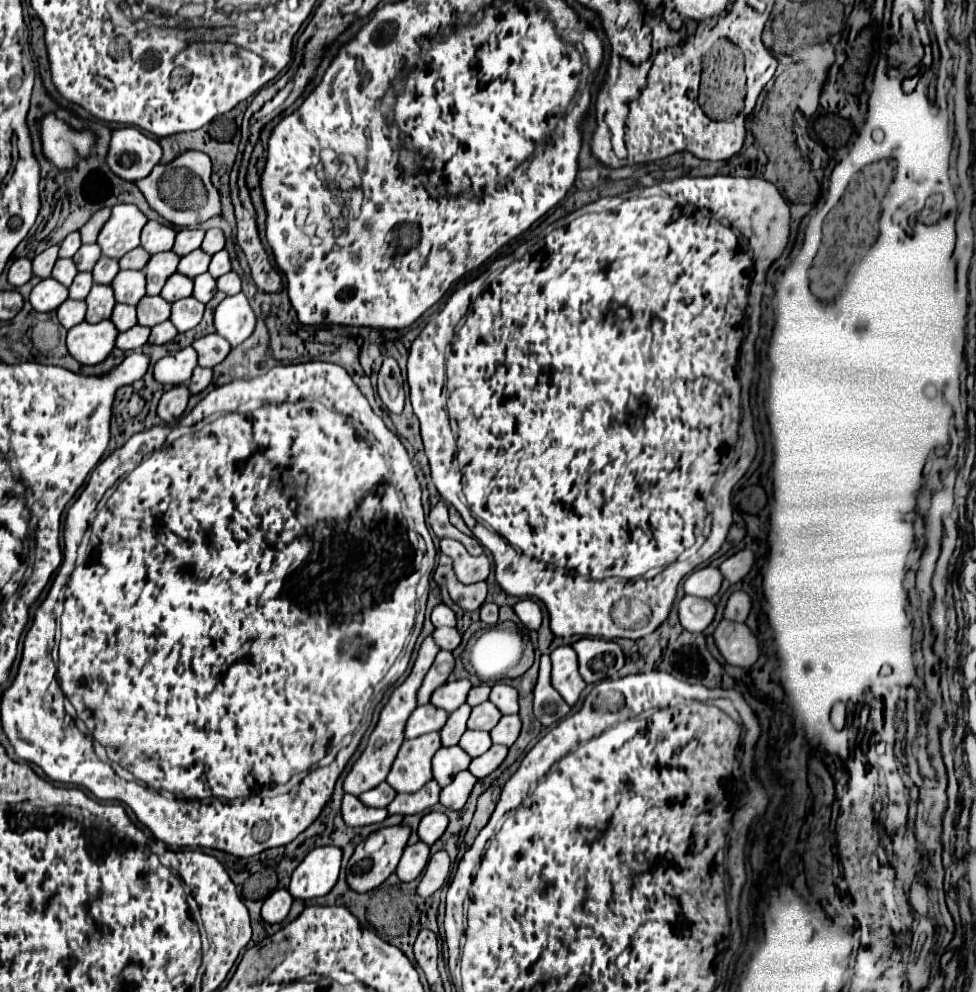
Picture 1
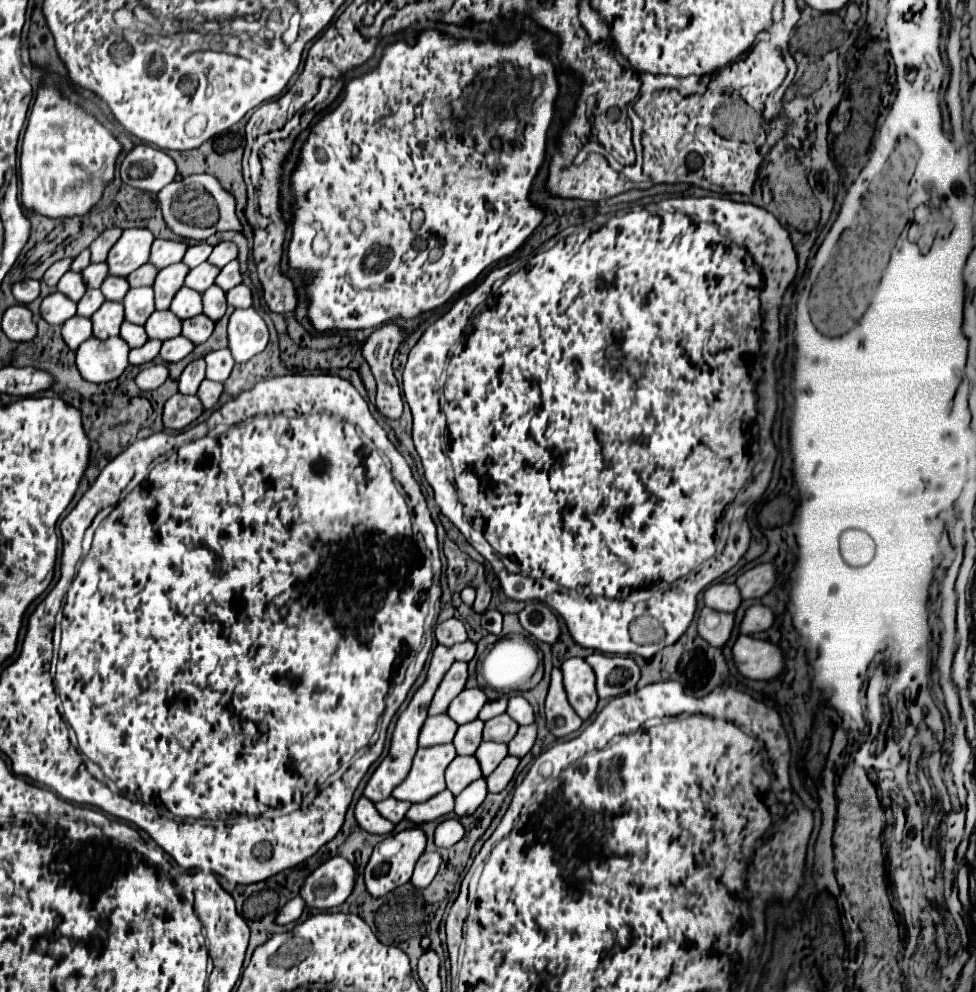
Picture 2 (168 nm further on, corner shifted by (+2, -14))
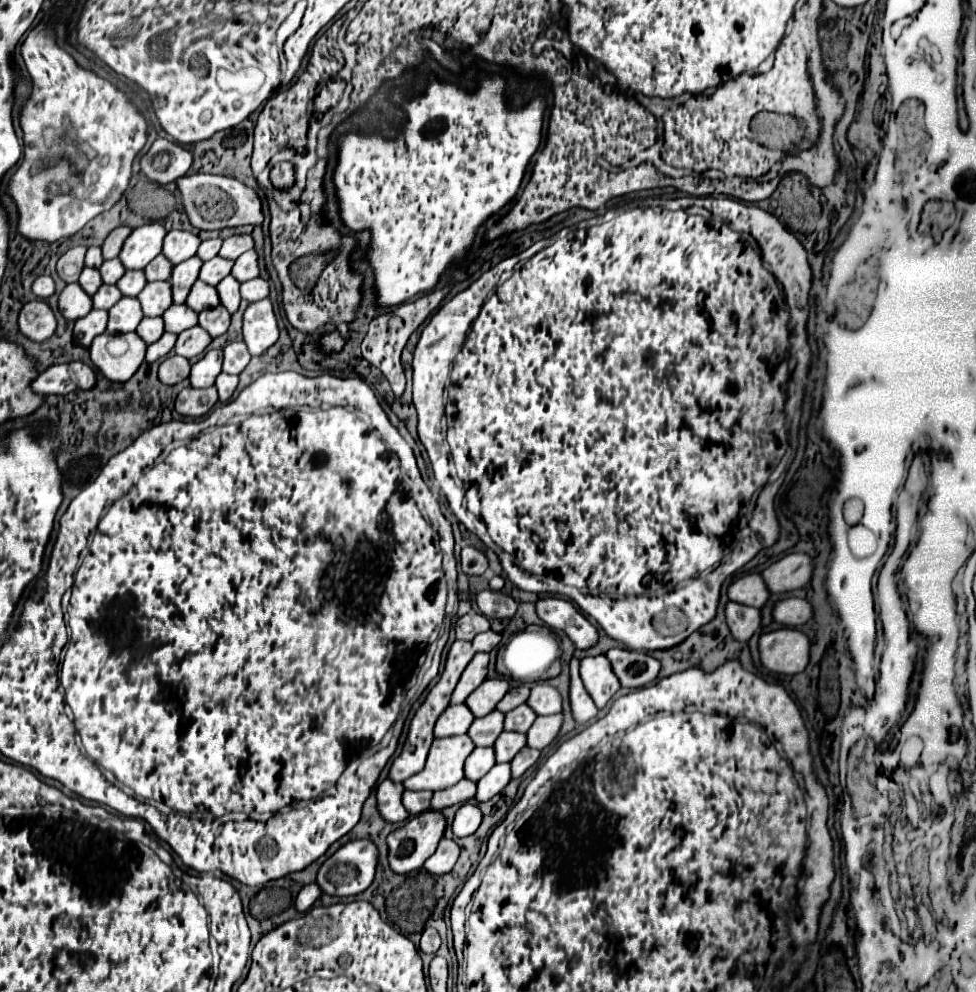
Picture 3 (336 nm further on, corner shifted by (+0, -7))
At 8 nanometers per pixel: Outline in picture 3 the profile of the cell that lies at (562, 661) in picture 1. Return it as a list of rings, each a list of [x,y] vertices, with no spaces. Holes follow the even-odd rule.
[[[605,655],[583,657],[581,665],[579,665],[579,673],[581,673],[581,681],[583,681],[589,697],[597,705],[597,709],[603,709],[607,705],[607,701],[613,697],[613,693],[621,687],[619,681],[615,679],[611,663]]]

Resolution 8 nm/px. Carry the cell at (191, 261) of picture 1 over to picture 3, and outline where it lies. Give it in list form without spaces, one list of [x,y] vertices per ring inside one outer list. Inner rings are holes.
[[[213,257],[201,265],[199,279],[205,281],[207,285],[217,285],[223,277],[229,275],[231,267],[233,267],[233,261],[223,259],[223,257]]]

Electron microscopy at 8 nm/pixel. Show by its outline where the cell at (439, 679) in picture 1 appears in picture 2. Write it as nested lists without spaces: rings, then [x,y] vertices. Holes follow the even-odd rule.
[[[455,662],[451,666],[451,670],[445,674],[445,680],[441,682],[441,686],[435,692],[435,698],[429,706],[429,716],[445,714],[451,700],[455,696],[459,696],[461,690],[465,688],[465,682],[467,682],[467,664],[465,662]]]

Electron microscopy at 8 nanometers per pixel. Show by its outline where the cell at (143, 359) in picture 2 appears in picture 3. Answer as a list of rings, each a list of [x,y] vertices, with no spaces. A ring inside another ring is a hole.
[[[163,333],[159,341],[155,341],[155,343],[151,343],[151,345],[147,347],[145,361],[147,361],[147,363],[153,363],[153,361],[157,361],[157,359],[161,359],[161,357],[169,355],[169,353],[173,351],[175,339],[177,339],[177,337],[175,337],[175,335],[171,335],[171,333]]]

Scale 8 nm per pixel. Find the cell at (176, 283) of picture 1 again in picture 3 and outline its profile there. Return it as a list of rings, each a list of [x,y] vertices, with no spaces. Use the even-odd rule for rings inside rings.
[[[195,281],[195,285],[191,287],[191,293],[187,295],[187,301],[185,301],[187,307],[191,307],[193,311],[203,311],[203,309],[213,309],[219,305],[219,295],[215,291],[215,287],[203,283],[203,281]]]

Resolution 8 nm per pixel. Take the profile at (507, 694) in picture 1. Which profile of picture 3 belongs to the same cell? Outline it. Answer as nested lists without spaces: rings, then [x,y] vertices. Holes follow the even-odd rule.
[[[537,683],[531,687],[531,697],[527,697],[527,705],[535,709],[535,713],[559,713],[561,711],[561,695],[555,687],[547,683]]]

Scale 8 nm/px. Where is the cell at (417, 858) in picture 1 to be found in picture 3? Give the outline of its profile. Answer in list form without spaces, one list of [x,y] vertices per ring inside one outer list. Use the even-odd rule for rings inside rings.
[[[441,839],[437,851],[425,861],[425,871],[431,875],[445,875],[453,869],[459,857],[459,845],[453,839]]]

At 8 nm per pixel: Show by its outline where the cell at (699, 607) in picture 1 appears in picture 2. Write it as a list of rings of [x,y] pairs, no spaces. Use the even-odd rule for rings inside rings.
[[[703,608],[699,618],[697,618],[697,628],[699,634],[705,636],[705,640],[709,640],[709,644],[723,648],[733,632],[733,624],[735,624],[735,614],[727,614],[727,612],[719,612],[713,608]]]

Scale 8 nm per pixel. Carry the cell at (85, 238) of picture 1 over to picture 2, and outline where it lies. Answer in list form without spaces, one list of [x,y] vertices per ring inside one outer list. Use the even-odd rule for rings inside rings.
[[[109,228],[109,230],[105,230],[105,232],[89,246],[89,250],[91,250],[91,262],[105,262],[109,250],[111,250],[113,244],[119,240],[121,232],[123,232],[121,228]]]

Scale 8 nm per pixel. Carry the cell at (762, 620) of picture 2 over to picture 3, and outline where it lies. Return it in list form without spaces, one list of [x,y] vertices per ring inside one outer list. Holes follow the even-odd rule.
[[[781,599],[773,605],[773,621],[783,623],[787,627],[803,625],[811,619],[811,605],[805,599]]]

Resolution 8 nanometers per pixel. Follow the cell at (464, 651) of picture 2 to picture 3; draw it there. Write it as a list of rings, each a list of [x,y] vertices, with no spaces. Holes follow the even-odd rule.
[[[485,631],[485,633],[475,635],[473,645],[475,645],[475,651],[491,651],[499,641],[501,641],[501,635],[499,635],[499,633],[495,633],[495,631]]]

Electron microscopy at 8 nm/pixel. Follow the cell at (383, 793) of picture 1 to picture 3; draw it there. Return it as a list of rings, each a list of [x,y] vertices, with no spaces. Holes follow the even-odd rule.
[[[403,791],[403,807],[411,813],[417,815],[421,811],[429,809],[429,799],[431,799],[431,791]]]

